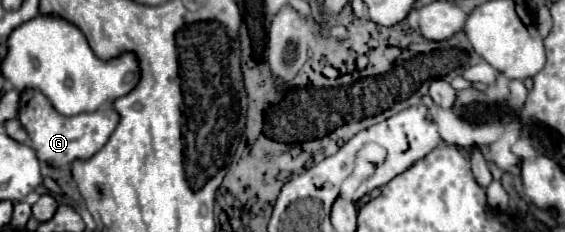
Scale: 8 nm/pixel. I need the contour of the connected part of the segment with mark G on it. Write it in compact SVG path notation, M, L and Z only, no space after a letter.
M24 90L20 94L18 120L30 134L30 142L38 154L38 160L52 166L64 166L64 164L74 162L76 158L86 160L92 154L96 154L108 142L120 116L114 108L102 106L94 112L82 112L82 114L66 118L48 102L48 98L40 90Z

